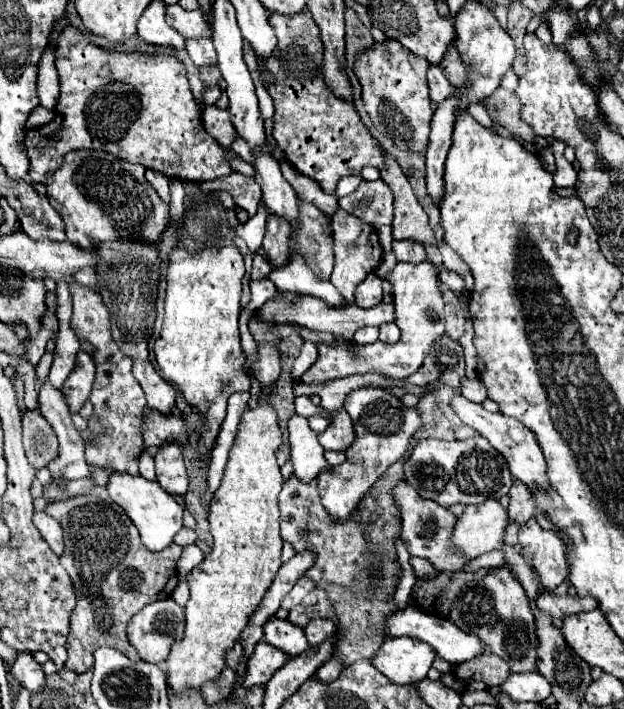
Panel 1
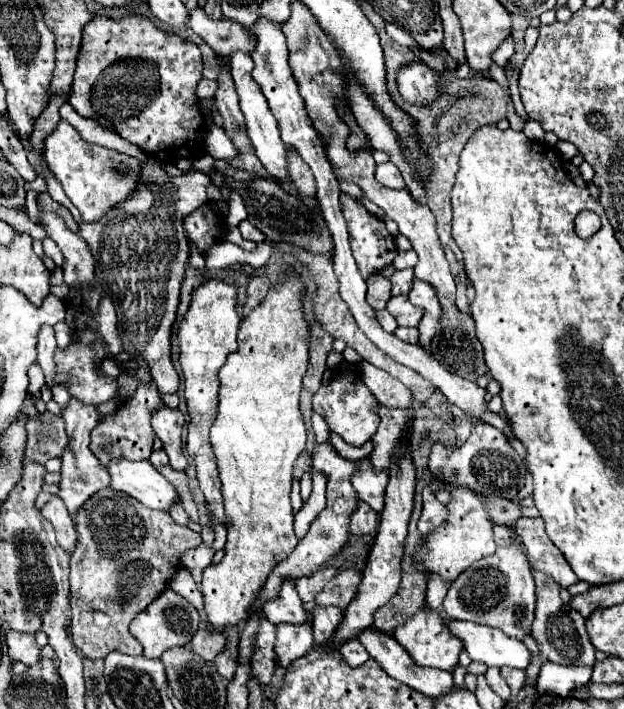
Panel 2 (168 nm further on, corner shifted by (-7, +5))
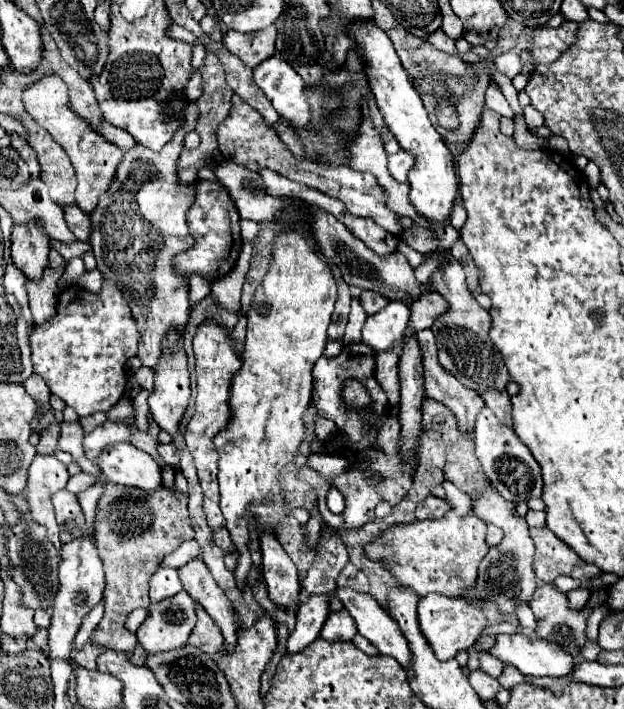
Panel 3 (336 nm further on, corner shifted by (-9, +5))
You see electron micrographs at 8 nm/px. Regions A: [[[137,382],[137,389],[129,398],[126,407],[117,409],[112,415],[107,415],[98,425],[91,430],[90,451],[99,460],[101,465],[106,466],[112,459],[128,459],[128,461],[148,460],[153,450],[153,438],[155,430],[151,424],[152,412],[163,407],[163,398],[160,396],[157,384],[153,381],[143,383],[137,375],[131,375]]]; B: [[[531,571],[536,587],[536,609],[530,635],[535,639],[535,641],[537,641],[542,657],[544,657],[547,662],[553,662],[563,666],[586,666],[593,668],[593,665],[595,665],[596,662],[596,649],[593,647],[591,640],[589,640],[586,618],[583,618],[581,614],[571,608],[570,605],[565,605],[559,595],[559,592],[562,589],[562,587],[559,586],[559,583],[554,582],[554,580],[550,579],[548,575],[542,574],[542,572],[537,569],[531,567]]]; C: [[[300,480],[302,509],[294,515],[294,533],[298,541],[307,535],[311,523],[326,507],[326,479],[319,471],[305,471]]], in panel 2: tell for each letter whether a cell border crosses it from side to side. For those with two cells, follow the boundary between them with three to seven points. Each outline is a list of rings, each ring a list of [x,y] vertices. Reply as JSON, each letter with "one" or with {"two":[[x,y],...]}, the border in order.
{"A":"one","B":"one","C":{"two":[[312,470],[310,495],[303,502]]}}

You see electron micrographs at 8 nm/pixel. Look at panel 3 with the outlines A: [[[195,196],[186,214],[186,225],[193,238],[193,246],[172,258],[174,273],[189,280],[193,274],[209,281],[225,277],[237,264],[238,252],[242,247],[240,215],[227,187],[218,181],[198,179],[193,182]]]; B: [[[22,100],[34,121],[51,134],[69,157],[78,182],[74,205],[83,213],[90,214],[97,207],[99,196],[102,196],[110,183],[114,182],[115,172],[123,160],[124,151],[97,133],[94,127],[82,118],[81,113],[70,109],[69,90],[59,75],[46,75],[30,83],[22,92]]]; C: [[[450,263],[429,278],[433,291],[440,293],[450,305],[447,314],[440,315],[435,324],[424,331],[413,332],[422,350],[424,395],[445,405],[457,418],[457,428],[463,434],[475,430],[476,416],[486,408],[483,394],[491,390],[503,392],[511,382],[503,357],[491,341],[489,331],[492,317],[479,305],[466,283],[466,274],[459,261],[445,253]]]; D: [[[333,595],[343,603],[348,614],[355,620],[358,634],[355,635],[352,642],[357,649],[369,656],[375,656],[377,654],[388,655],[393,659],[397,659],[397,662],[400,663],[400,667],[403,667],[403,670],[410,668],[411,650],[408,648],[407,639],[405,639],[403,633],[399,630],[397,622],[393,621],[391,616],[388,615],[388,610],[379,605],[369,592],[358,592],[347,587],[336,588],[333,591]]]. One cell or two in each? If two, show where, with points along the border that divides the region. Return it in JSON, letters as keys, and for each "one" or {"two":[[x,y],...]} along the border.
{"A":"one","B":"one","C":{"two":[[430,327],[436,342],[438,362],[461,382],[481,395]]},"D":{"two":[[358,634],[362,634],[379,653]]}}

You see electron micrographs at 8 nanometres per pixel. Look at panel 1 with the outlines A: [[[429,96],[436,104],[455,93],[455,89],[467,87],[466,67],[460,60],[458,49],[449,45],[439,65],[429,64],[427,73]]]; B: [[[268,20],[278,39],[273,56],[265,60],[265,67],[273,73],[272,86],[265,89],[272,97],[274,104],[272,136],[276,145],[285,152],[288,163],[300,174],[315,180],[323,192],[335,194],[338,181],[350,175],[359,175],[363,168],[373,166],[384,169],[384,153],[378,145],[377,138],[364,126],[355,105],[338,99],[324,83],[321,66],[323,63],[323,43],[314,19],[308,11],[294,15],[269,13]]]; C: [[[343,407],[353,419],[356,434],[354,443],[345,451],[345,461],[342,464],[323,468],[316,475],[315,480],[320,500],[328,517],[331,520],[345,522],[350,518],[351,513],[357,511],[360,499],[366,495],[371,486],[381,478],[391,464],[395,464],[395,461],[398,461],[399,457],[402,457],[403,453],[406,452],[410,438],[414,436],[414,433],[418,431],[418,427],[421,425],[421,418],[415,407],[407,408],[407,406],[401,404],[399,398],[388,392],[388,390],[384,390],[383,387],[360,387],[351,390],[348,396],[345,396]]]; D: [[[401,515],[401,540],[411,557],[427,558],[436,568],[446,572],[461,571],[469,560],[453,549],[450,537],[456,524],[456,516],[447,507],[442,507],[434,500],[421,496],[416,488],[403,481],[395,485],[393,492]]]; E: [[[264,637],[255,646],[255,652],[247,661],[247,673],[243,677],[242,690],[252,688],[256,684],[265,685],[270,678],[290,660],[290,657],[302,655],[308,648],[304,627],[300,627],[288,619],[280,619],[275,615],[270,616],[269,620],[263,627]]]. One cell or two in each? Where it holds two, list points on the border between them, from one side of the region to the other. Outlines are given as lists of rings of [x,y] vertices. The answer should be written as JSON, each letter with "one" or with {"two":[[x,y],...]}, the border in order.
{"A":{"two":[[439,64],[443,76],[455,88]]},"B":"one","C":"one","D":"one","E":{"two":[[262,640],[275,647],[279,647],[291,656]]}}

